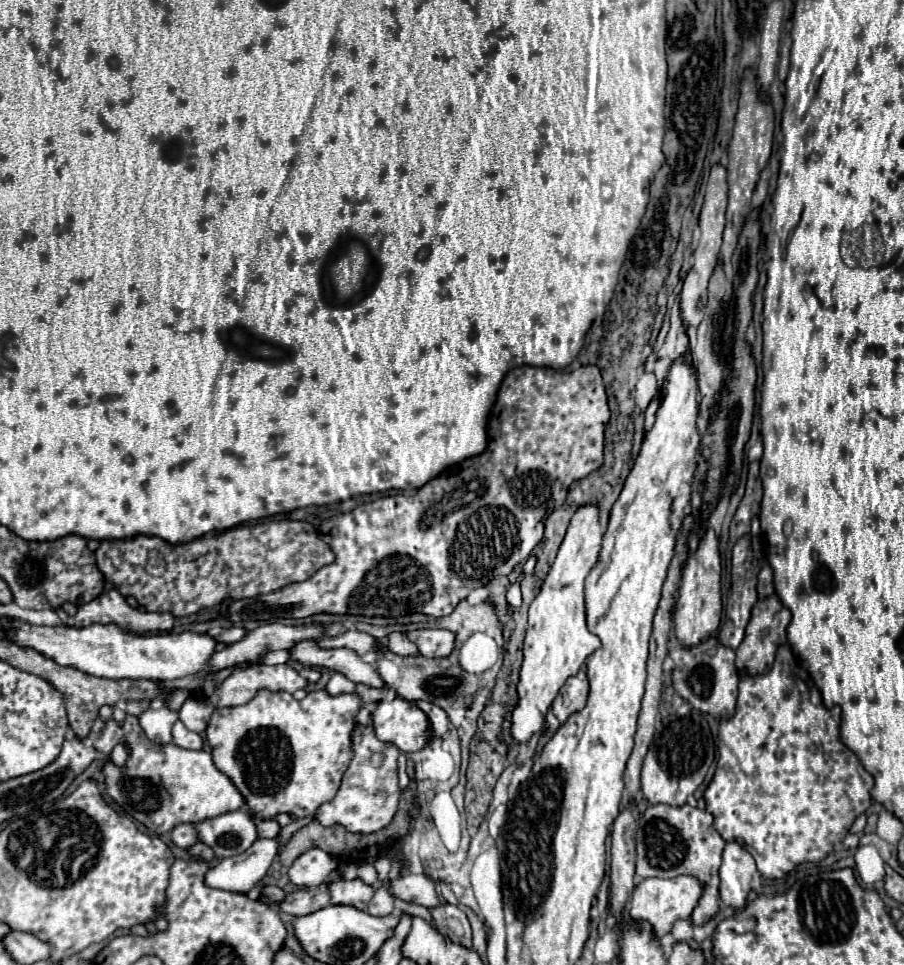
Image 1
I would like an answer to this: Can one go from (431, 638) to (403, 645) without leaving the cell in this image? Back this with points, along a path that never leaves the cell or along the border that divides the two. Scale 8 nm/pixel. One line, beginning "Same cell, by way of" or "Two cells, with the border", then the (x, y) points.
Two cells, with the border (407, 634), (407, 637), (409, 637), (409, 639), (418, 647), (419, 654)

